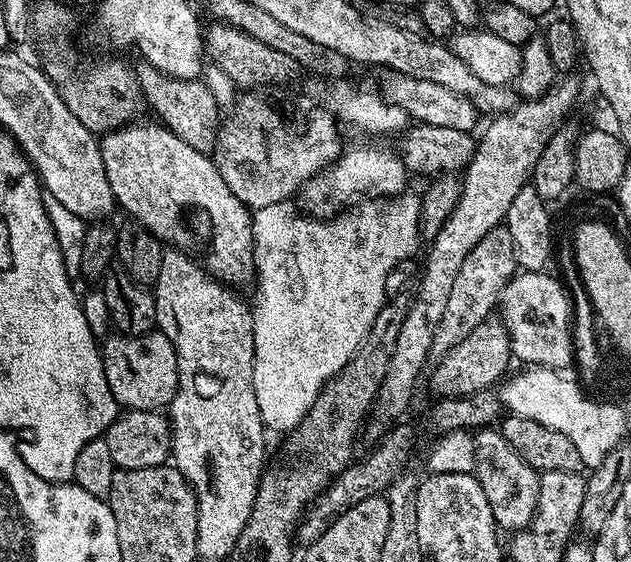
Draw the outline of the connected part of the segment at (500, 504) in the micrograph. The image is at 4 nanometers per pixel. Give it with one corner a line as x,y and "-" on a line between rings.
483,429
476,437
474,472
486,492
497,527
501,531
510,530
512,534
527,529
529,521
536,514
541,473
522,460
520,454
497,429

